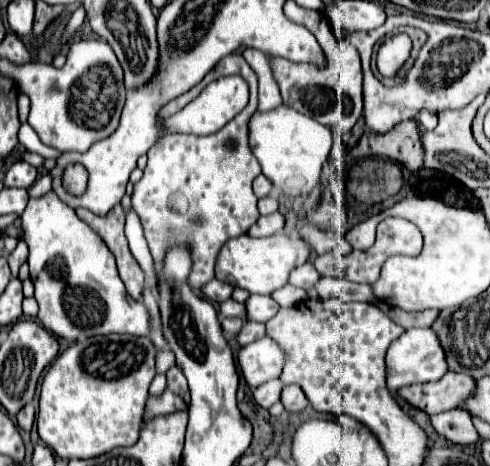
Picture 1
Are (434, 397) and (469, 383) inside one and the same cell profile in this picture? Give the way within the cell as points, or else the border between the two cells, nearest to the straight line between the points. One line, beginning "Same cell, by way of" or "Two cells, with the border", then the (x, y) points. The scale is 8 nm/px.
Same cell, by way of (452, 390)

